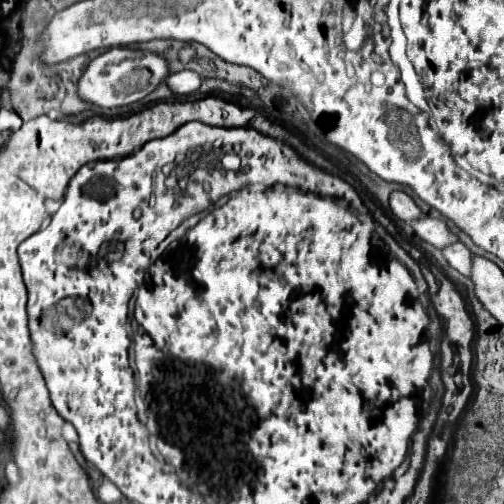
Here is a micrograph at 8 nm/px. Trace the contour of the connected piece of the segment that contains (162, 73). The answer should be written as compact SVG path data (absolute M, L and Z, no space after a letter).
M111 48L89 62L83 76L77 82L77 94L83 102L95 104L99 108L119 108L133 104L137 100L143 100L149 92L155 90L155 84L159 84L167 76L167 62L153 54L143 50L131 50L131 48Z

